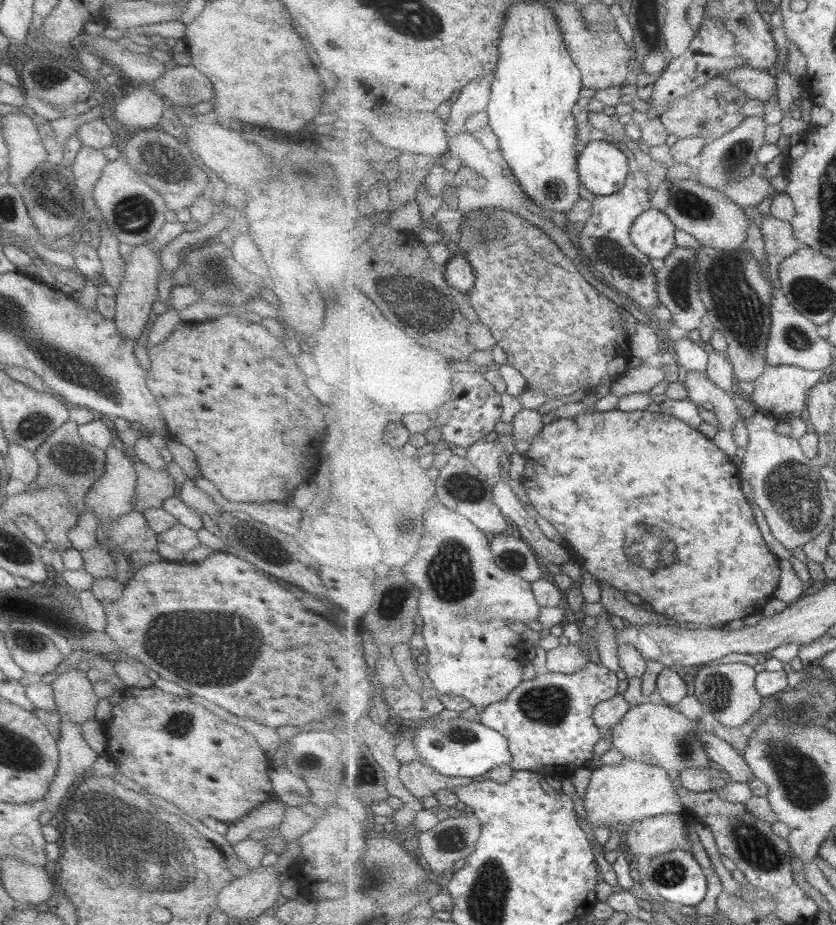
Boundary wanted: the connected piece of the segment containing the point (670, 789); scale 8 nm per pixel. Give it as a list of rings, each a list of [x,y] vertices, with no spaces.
[[[631,759],[620,763],[599,766],[591,777],[584,808],[590,821],[590,828],[612,828],[616,824],[635,823],[649,817],[664,814],[684,813],[681,795],[669,778],[667,770],[661,766]]]

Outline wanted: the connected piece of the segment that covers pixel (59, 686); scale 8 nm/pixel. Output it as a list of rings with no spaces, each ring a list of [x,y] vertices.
[[[77,667],[67,670],[59,675],[50,685],[55,700],[55,711],[59,713],[59,718],[67,717],[71,723],[79,723],[79,726],[85,720],[93,719],[98,697],[94,694],[92,683],[85,677],[85,673],[79,671]]]

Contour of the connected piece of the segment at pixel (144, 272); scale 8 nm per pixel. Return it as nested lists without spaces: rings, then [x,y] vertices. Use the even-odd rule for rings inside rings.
[[[143,243],[132,247],[126,262],[127,266],[125,266],[121,285],[119,285],[119,290],[115,292],[115,310],[112,319],[119,334],[127,339],[137,340],[143,329],[149,325],[148,316],[151,311],[151,304],[155,302],[158,296],[156,289],[159,280],[157,266],[160,265],[160,261],[157,253],[147,243]]]

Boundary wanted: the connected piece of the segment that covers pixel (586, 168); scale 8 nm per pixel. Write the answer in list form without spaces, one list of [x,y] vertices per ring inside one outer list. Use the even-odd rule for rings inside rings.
[[[595,140],[579,155],[582,184],[596,196],[611,196],[625,188],[630,161],[614,141]]]

